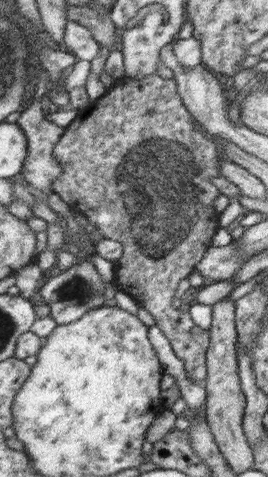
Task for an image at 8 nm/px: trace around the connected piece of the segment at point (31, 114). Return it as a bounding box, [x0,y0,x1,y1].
[16,69,66,193]

